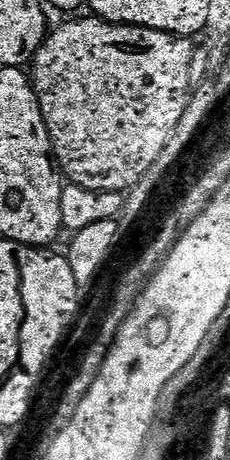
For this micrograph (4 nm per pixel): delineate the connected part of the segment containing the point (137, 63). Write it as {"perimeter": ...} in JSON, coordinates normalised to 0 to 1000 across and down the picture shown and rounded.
{"perimeter":[[[396,39],[278,50],[248,67],[239,61],[157,111],[130,170],[200,263],[230,339],[291,396],[335,398],[357,411],[552,420],[674,359],[774,263],[791,263],[843,198],[835,133],[861,111],[835,104],[839,87],[817,80]]]}

